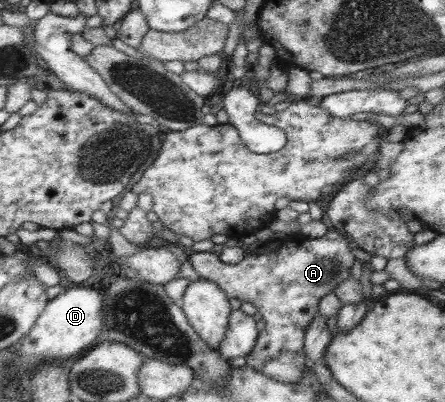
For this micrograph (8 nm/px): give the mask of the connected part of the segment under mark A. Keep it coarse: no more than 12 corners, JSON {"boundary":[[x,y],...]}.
{"boundary":[[333,228],[270,239],[237,264],[188,251],[200,279],[250,302],[246,365],[295,383],[319,298],[350,276]]}

